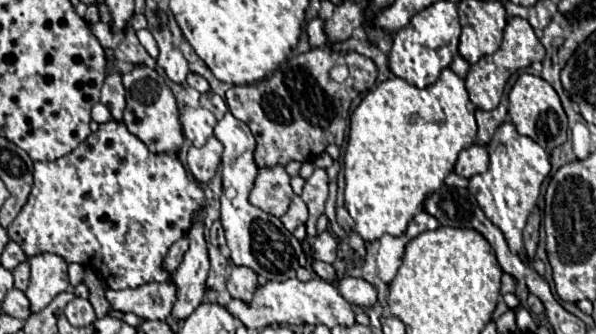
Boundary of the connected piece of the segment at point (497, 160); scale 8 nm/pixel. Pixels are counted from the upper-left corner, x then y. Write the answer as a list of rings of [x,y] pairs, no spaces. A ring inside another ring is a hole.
[[[502,123],[496,129],[492,143],[488,143],[488,153],[490,153],[488,171],[474,175],[470,179],[468,189],[476,195],[476,201],[484,215],[496,227],[500,227],[508,241],[510,251],[518,253],[522,251],[522,229],[526,225],[526,219],[538,201],[542,181],[550,174],[549,154],[532,139],[518,135],[512,123]]]

